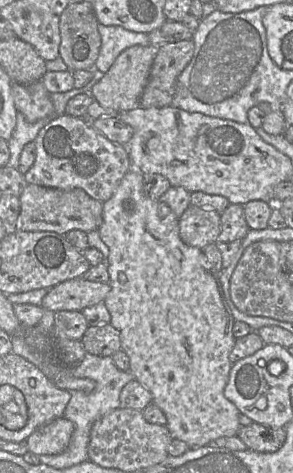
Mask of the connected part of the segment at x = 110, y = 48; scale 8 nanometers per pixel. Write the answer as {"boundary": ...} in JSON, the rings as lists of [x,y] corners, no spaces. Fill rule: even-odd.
{"boundary":[[[100,23],[97,28],[101,37],[101,46],[93,68],[104,74],[127,48],[150,45],[147,33],[133,32],[121,26],[105,26]]]}

